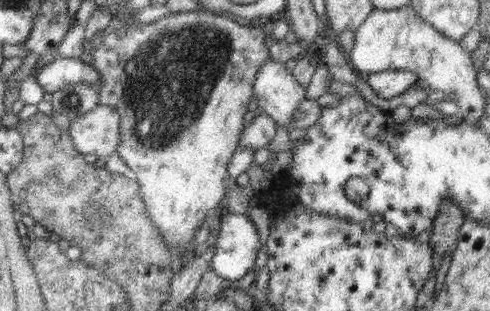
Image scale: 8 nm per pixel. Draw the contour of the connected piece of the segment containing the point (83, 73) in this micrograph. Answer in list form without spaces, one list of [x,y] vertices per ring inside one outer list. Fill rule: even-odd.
[[[60,56],[53,58],[39,69],[35,78],[43,92],[52,95],[63,87],[80,83],[97,89],[102,81],[99,73],[90,64],[84,63],[79,58]]]

